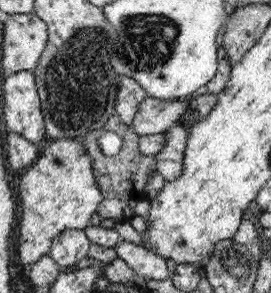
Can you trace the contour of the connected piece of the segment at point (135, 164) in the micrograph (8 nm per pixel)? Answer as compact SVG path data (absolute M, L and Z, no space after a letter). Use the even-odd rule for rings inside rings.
M115 114L107 119L107 122L97 130L87 133L82 139L82 145L86 154L89 154L93 164L94 177L99 185L102 199L96 210L101 219L114 218L117 221L130 220L134 216L134 208L139 200L149 200L143 189L149 174L156 170L156 158L154 155L141 154L138 142L139 135L135 134L131 125L125 124ZM106 132L115 132L122 140L122 147L117 155L107 156L101 153L97 140Z

